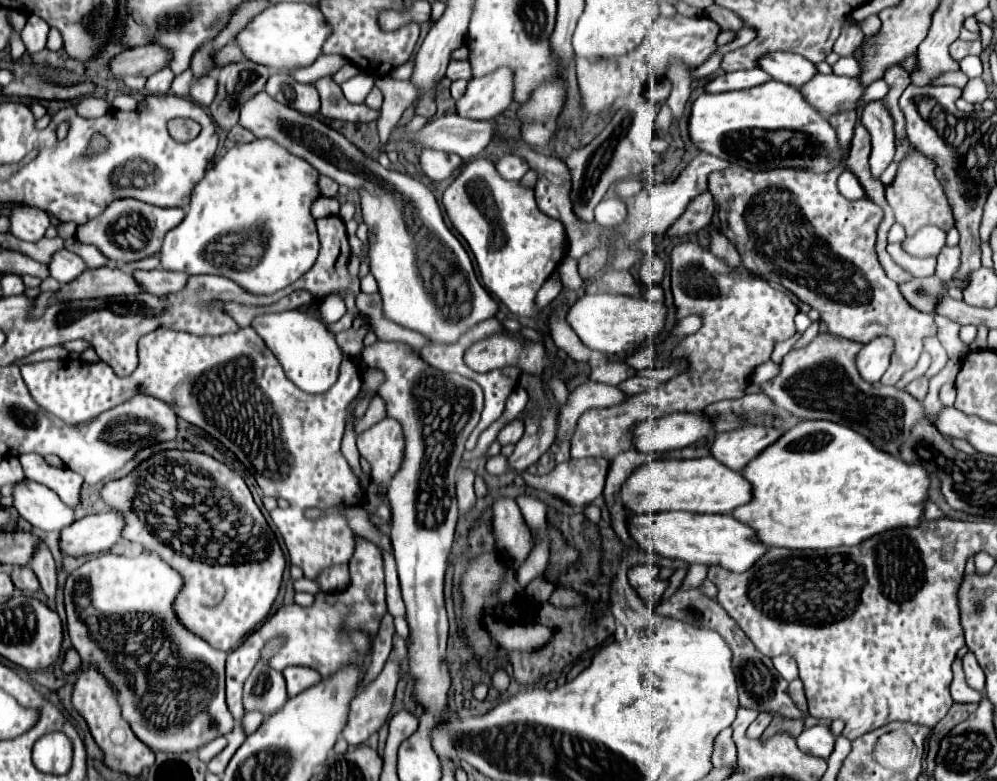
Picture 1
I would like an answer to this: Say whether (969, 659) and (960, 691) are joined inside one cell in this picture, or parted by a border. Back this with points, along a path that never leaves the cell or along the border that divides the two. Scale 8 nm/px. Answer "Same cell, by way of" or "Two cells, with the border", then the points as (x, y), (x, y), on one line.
Two cells, with the border (962, 659), (963, 671), (965, 672), (967, 683), (973, 689), (984, 691)

